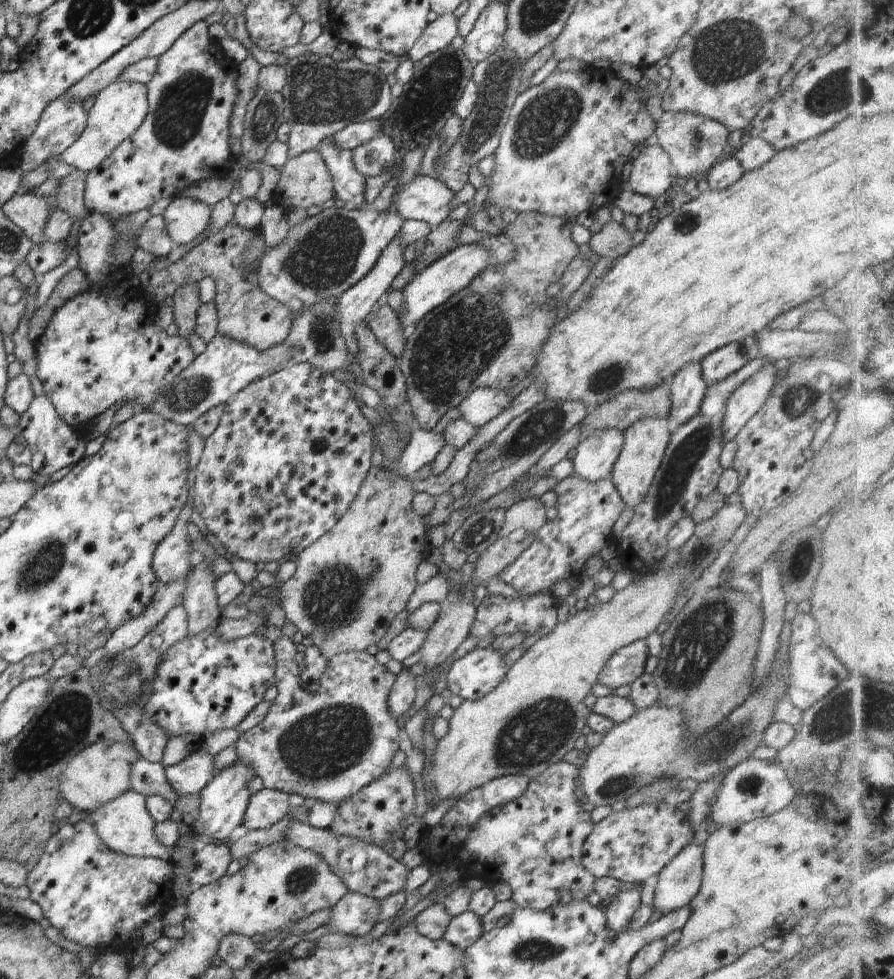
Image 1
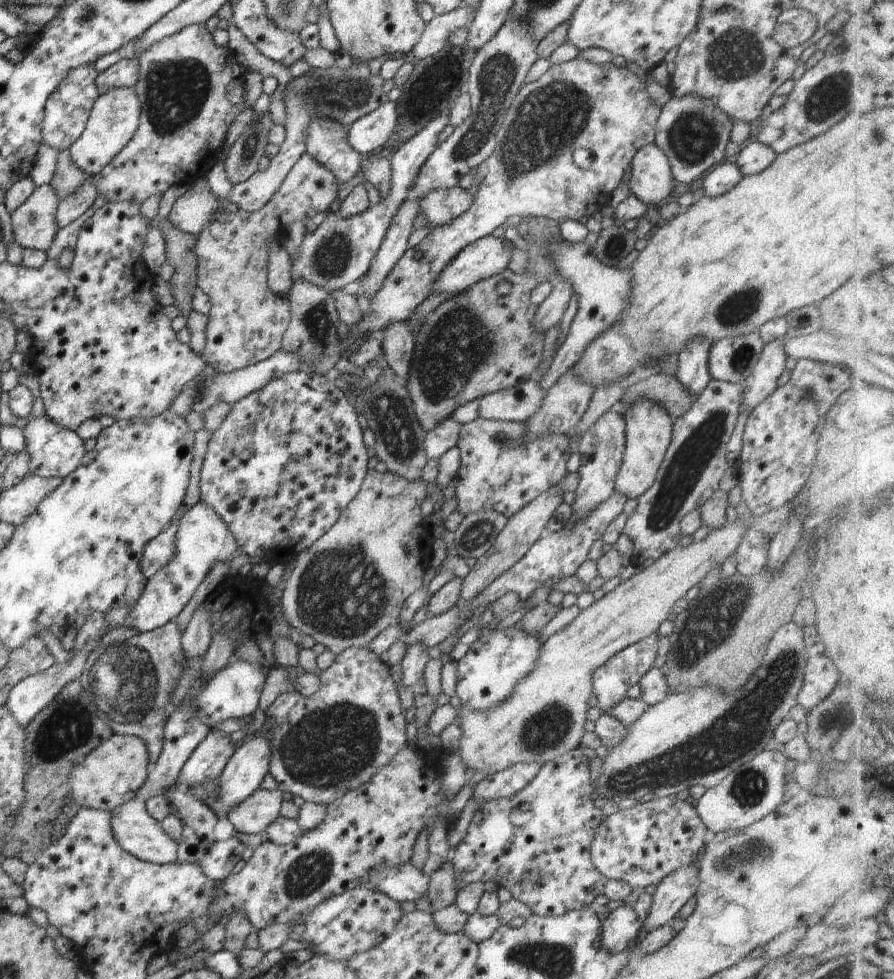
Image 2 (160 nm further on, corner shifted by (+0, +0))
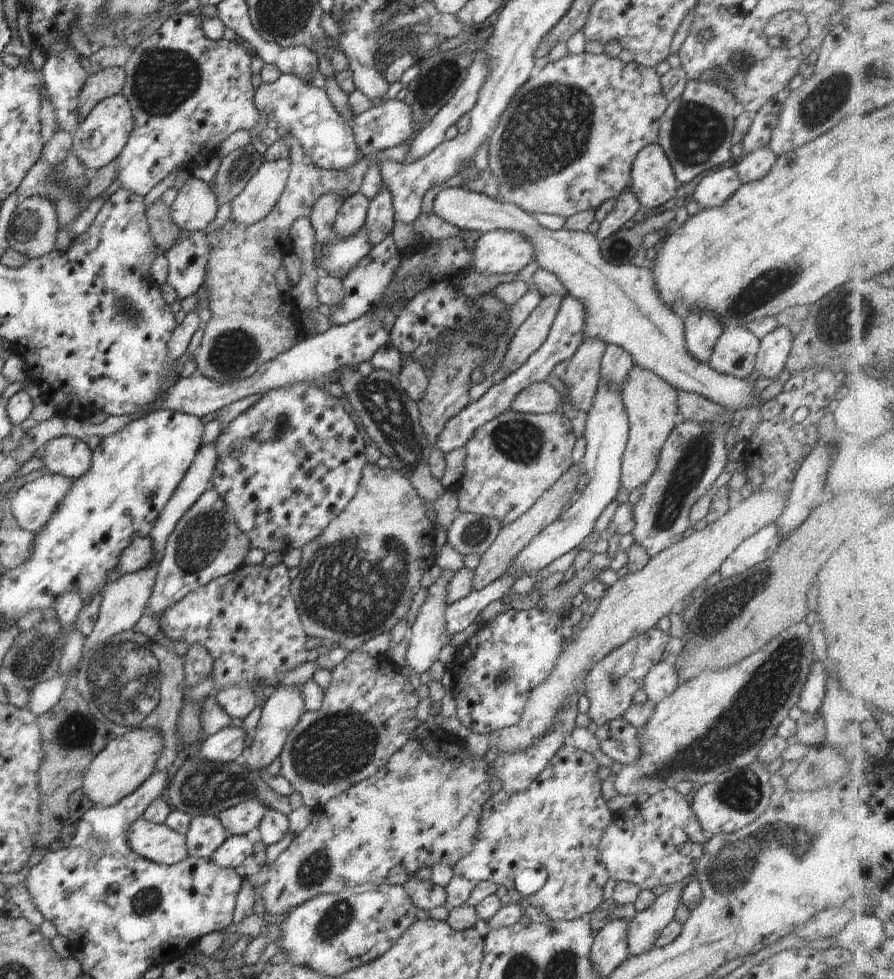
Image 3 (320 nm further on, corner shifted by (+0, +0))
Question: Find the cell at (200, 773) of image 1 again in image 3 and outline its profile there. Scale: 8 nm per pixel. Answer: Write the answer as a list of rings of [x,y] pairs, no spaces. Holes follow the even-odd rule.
[[[239,723],[210,735],[201,746],[200,756],[210,762],[240,761],[247,748],[249,735]]]

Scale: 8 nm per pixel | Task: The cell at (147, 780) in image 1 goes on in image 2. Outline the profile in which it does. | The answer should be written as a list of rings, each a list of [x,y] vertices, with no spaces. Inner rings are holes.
[[[178,784],[169,787],[163,796],[168,802],[174,803],[178,810],[177,817],[183,822],[182,836],[177,841],[177,860],[183,863],[198,863],[216,840],[214,828],[218,824],[218,816]]]

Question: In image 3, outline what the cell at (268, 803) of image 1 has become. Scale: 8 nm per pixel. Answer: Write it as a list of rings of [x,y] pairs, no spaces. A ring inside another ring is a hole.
[[[248,800],[219,812],[217,819],[231,835],[246,835],[260,824],[267,810],[260,801]]]

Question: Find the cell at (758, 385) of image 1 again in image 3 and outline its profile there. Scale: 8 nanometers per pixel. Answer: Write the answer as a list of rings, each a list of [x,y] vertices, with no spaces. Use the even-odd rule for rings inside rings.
[[[778,325],[769,335],[761,340],[755,358],[755,370],[759,376],[778,377],[785,369],[788,355],[793,345],[793,334],[785,326]]]

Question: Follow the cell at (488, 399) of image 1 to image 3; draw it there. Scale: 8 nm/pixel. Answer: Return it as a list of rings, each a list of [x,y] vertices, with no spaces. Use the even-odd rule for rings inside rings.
[[[541,382],[519,392],[509,410],[528,414],[553,413],[560,410],[561,404],[560,393],[549,382]]]

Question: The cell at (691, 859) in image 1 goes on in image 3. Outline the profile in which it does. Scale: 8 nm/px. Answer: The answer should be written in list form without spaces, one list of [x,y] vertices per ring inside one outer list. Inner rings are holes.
[[[676,885],[668,888],[667,892],[656,897],[650,908],[640,911],[630,920],[626,933],[628,957],[643,955],[654,948],[656,939],[674,918],[682,891]]]

